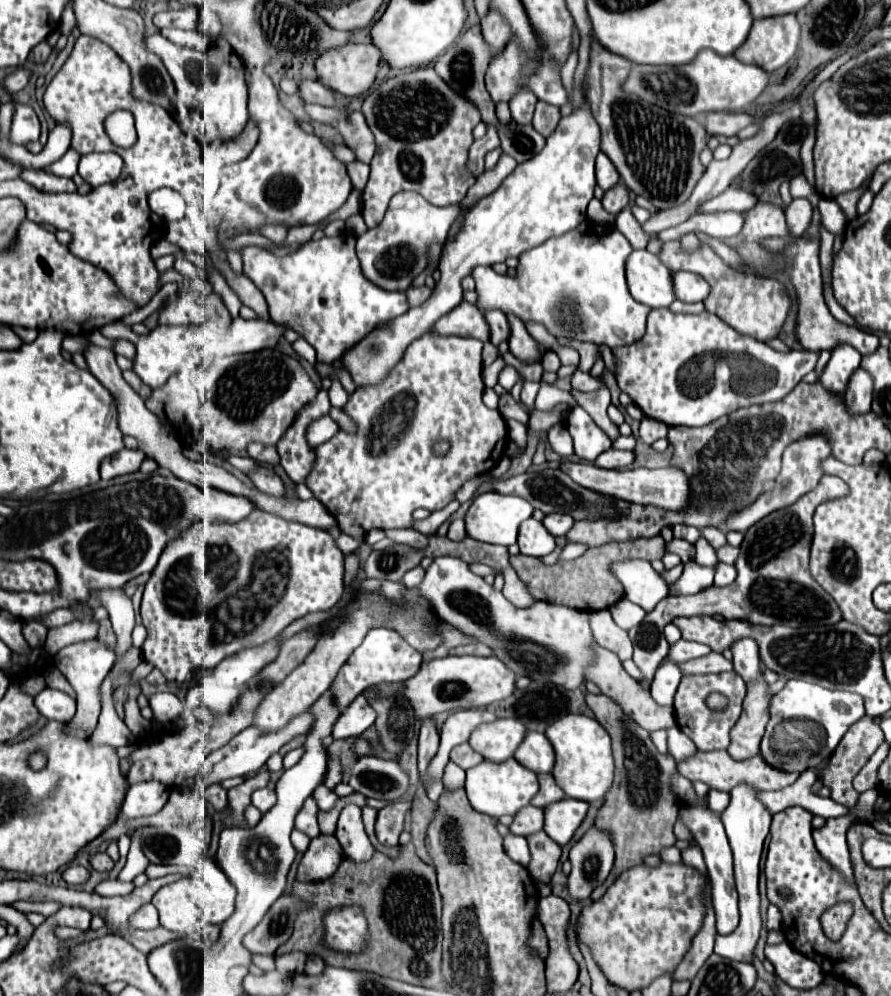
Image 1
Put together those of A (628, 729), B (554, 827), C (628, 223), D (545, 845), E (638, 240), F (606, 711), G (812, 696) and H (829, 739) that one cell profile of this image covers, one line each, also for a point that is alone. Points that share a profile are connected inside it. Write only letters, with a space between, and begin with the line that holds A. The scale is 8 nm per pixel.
A F
B
C E
D
G H

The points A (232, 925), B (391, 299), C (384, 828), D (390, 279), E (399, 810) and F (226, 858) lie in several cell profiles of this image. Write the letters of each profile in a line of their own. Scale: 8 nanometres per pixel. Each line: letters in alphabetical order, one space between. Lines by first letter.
A F
B
C E
D

